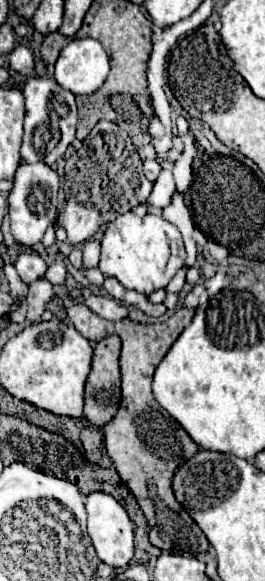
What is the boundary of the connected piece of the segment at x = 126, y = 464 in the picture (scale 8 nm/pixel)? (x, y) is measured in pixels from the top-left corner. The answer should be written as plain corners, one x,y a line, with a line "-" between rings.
75,304
67,310
67,318
71,324
91,342
99,342
109,334
117,334
123,342
121,348
121,406
113,420
103,426
105,450
111,462
115,464
123,484
137,498
137,504
145,518
149,520
149,542
159,550
173,552
179,544
181,536
181,504
175,500
171,490
171,476
181,462
185,462
193,452
197,452
197,444
189,438
189,434
179,426
175,418
167,410
159,406
151,392
151,380
157,364
169,352
173,342
185,328
185,316
191,310
181,308
171,318
155,324
135,324
129,318
111,322
97,314
93,314
83,304

